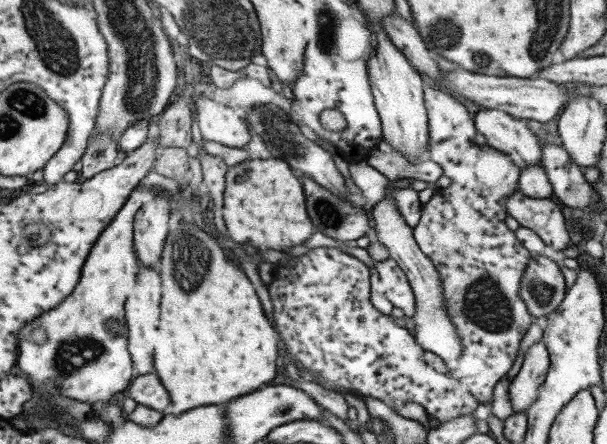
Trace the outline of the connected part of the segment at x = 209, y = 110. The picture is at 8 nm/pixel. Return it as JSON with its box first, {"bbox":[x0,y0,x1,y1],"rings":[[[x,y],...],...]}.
{"bbox":[194,96,251,148],"rings":[[[203,96],[196,97],[194,114],[203,139],[239,148],[251,139],[246,122],[240,119],[234,109],[218,101]]]}

